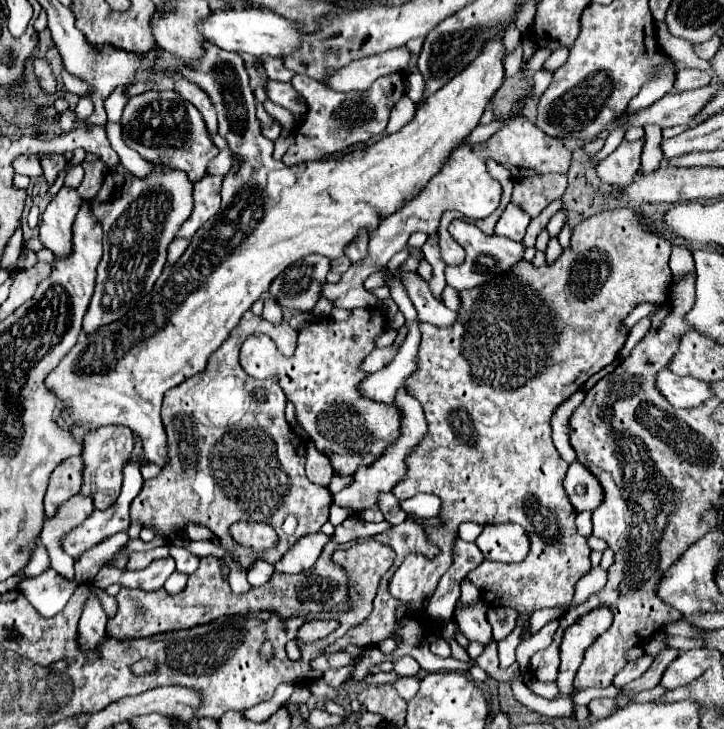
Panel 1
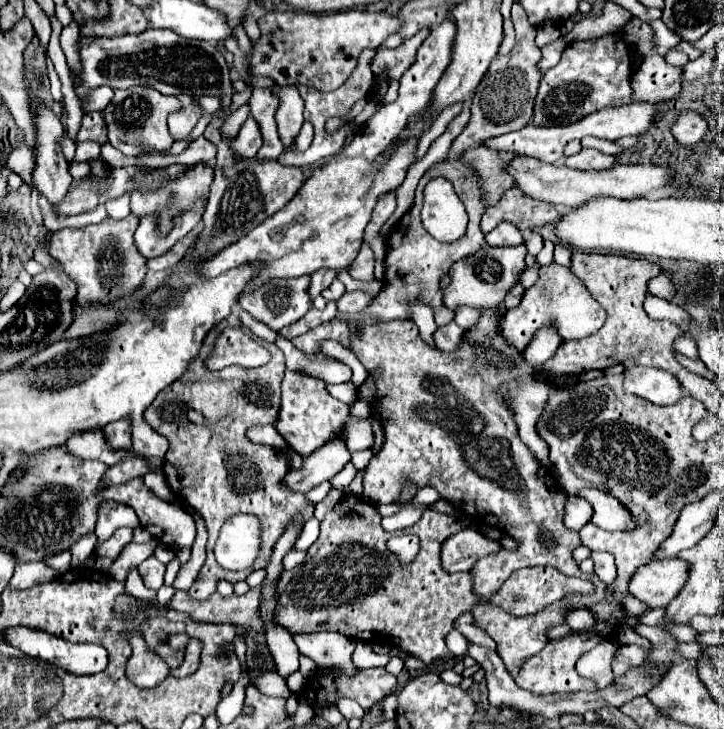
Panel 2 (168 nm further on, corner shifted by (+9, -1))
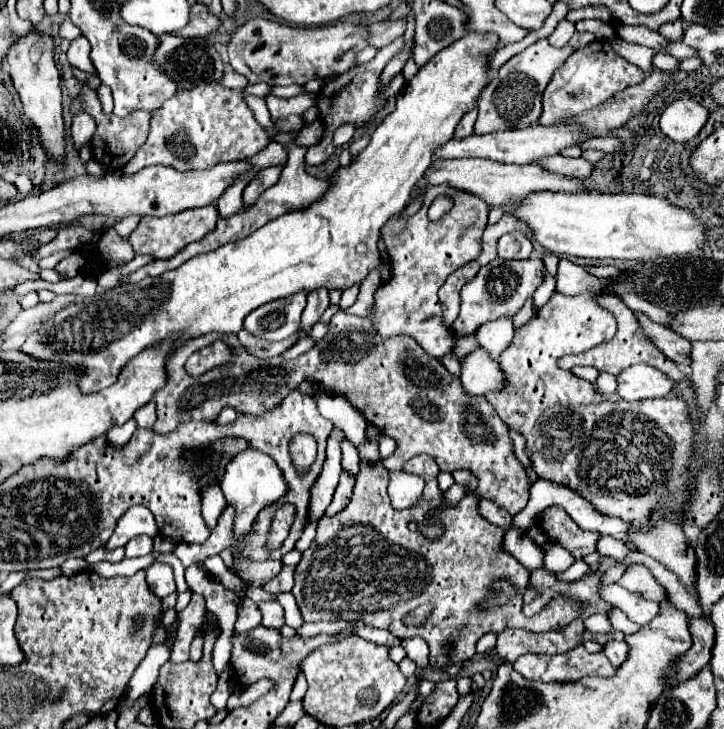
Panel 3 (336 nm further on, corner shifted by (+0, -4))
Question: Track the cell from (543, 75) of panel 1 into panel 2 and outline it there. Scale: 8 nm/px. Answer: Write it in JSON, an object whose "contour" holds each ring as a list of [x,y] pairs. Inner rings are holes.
{"contour":[[[557,39],[555,43],[551,43],[551,45],[547,45],[547,47],[543,47],[541,51],[543,51],[543,61],[539,61],[539,71],[541,73],[545,73],[547,69],[551,69],[559,59],[561,59],[561,51],[565,49],[565,43],[561,43],[561,39]]]}

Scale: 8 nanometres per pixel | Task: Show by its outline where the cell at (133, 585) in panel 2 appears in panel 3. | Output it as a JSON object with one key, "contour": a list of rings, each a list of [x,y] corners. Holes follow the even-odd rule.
{"contour":[[[166,610],[166,614],[164,614],[164,618],[162,618],[162,625],[169,631],[169,639],[167,644],[169,649],[171,650],[176,637],[176,630],[174,629],[174,625],[176,624],[176,620],[178,618],[178,614],[174,612],[174,610]]]}

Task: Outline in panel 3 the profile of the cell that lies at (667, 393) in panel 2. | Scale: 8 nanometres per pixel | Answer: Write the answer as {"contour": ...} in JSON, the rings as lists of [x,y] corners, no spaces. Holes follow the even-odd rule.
{"contour":[[[634,364],[622,370],[618,378],[616,394],[624,400],[644,400],[644,398],[664,398],[672,392],[672,380],[658,368],[648,364]]]}

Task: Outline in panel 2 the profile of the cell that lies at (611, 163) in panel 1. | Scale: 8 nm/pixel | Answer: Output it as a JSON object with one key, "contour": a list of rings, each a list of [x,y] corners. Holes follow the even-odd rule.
{"contour":[[[581,149],[577,155],[565,159],[565,165],[571,169],[585,169],[585,171],[601,171],[617,165],[617,155],[605,155],[595,149]]]}

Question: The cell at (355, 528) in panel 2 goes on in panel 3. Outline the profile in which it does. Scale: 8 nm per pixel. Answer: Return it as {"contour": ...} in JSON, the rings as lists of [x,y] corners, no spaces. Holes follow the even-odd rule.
{"contour":[[[418,454],[410,458],[404,464],[404,470],[422,476],[426,482],[422,500],[414,508],[392,508],[386,492],[388,470],[382,466],[382,458],[376,462],[360,460],[360,472],[356,476],[350,504],[334,516],[322,516],[318,522],[316,538],[296,566],[296,586],[292,588],[306,622],[340,618],[364,620],[366,626],[386,628],[398,638],[410,638],[414,634],[422,636],[434,656],[430,666],[444,668],[470,660],[476,654],[476,640],[486,632],[502,632],[504,628],[548,632],[558,630],[580,616],[584,608],[580,602],[556,596],[538,616],[526,618],[522,614],[524,592],[518,592],[518,596],[506,606],[478,612],[474,606],[484,600],[492,580],[512,576],[516,586],[524,590],[528,570],[502,550],[504,530],[486,522],[486,518],[478,514],[476,494],[462,498],[456,506],[444,506],[437,481],[440,469],[430,456]],[[438,504],[442,506],[440,518],[444,520],[446,532],[436,542],[408,530],[408,520],[420,520],[420,516]],[[424,602],[434,604],[428,622],[422,628],[404,626],[402,616]]]}

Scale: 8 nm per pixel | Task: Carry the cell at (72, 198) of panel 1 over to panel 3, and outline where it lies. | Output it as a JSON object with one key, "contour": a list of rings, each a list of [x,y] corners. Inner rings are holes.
{"contour":[[[34,30],[34,34],[26,38],[18,38],[14,46],[10,46],[10,54],[6,54],[8,72],[12,82],[20,94],[24,104],[24,114],[34,122],[40,130],[42,146],[56,162],[62,160],[64,154],[64,122],[62,122],[62,98],[60,98],[60,70],[54,60],[54,38],[50,34]]]}

